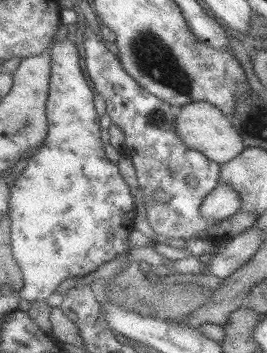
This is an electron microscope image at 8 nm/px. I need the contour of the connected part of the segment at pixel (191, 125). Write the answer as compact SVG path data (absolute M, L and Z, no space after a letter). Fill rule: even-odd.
M196 101L181 106L175 116L175 131L179 140L183 140L188 148L200 151L208 160L219 165L225 165L246 148L242 137L231 125L230 117L206 101Z

